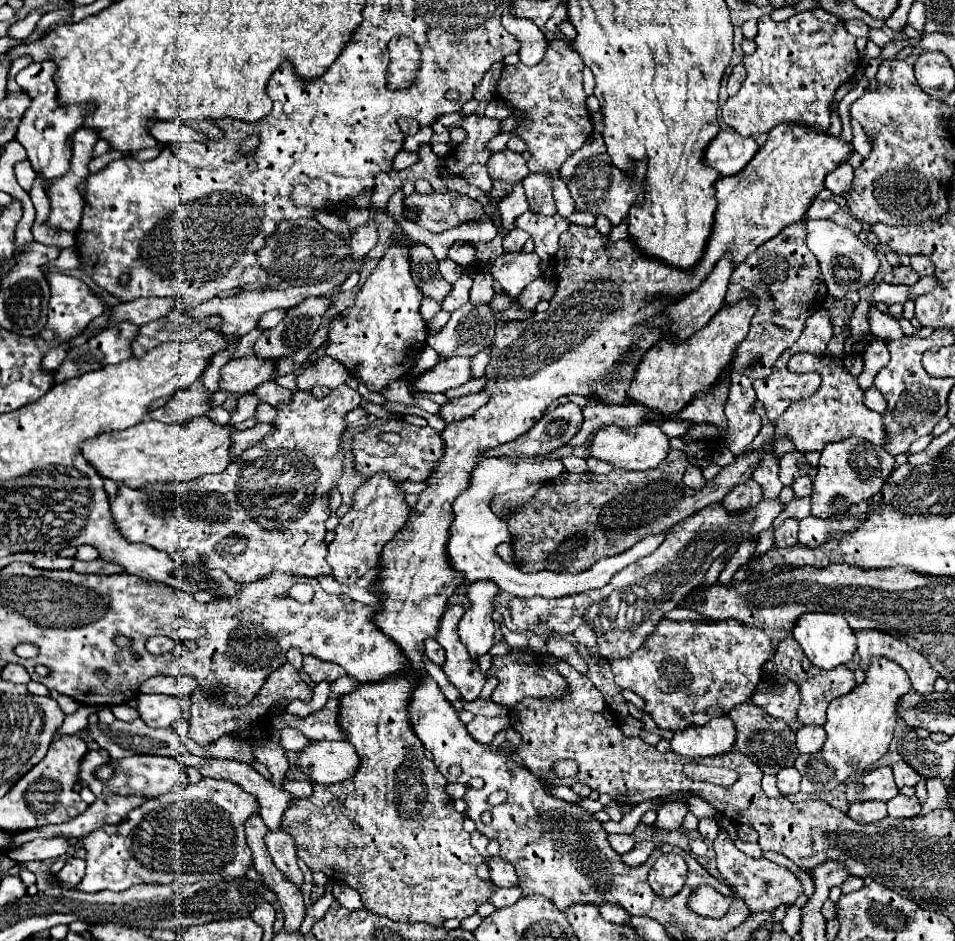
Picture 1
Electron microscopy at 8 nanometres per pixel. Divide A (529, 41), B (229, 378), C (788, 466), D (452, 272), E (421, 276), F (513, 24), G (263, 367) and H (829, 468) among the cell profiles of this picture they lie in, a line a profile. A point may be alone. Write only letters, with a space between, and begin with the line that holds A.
A F
B G
C
D
E
H

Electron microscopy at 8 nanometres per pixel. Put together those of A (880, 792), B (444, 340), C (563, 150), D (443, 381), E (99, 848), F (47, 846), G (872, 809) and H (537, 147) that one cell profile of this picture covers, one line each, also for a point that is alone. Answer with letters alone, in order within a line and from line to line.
A
B
C H
D
E
F
G

